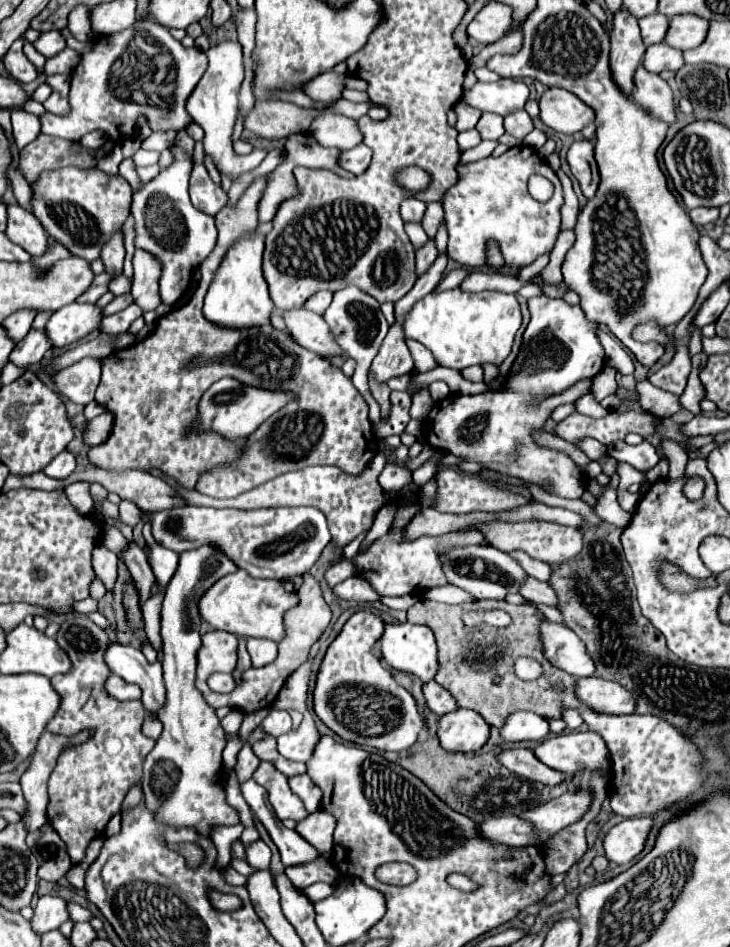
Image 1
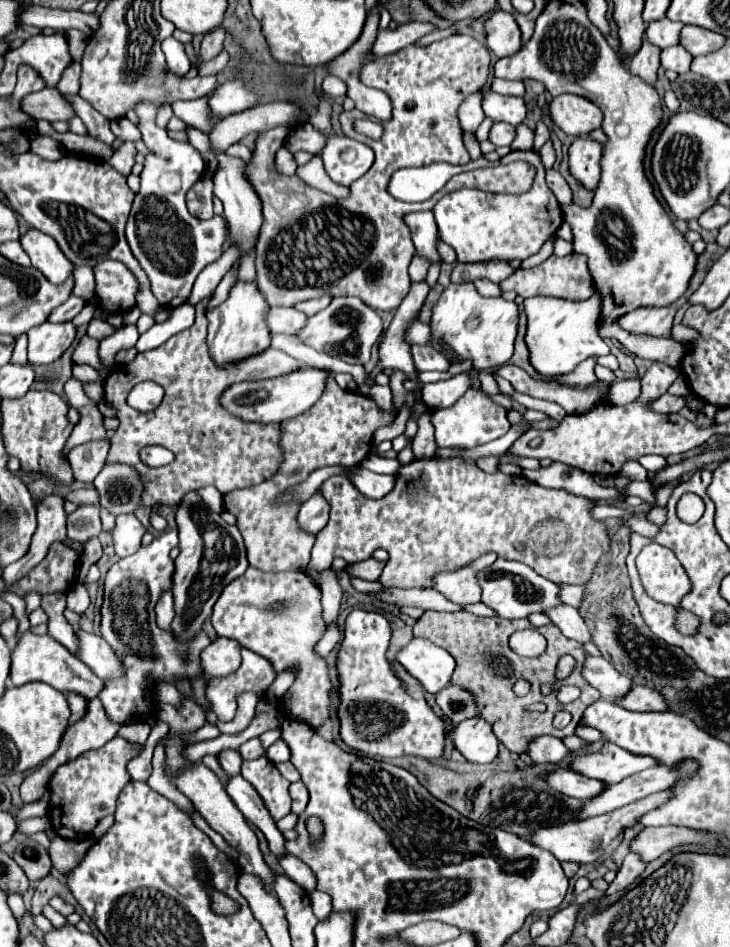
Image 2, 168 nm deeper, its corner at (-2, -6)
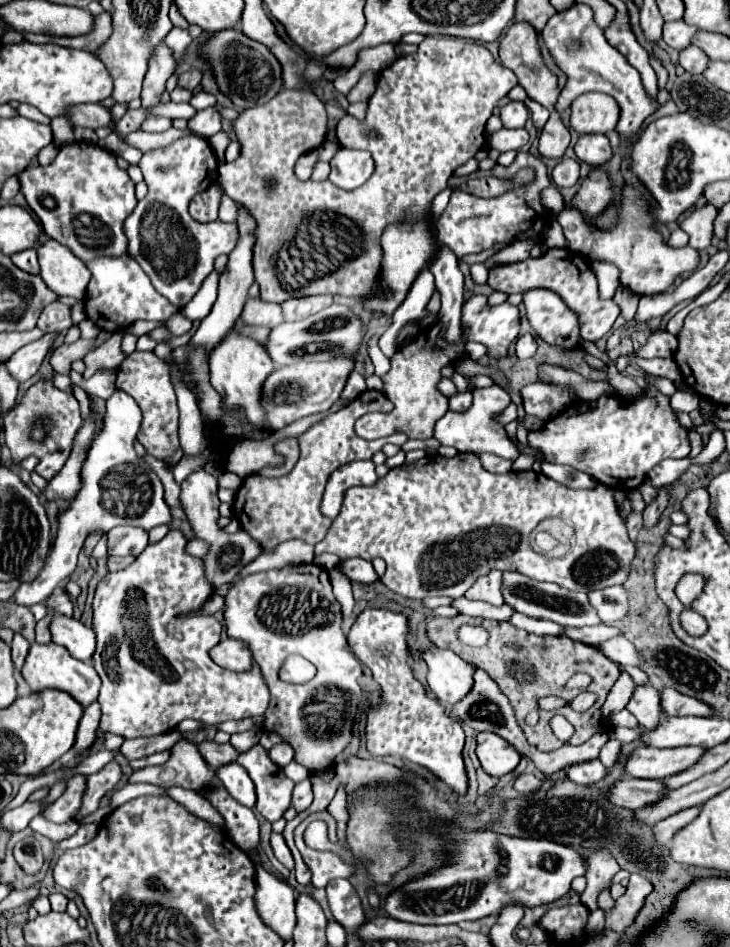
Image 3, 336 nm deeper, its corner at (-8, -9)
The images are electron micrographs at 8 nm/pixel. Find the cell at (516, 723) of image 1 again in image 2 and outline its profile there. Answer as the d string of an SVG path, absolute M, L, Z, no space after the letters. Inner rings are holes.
M543 735L543 737L531 741L529 755L531 755L531 759L535 763L553 763L553 765L559 765L561 761L565 761L571 755L571 749L567 749L563 745L563 741L559 741L557 737Z

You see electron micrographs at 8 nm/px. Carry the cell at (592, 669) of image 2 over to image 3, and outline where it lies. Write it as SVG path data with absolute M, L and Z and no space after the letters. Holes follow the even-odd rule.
M651 684L635 686L627 710L639 720L641 726L657 726L657 718L663 716L659 706L659 692Z

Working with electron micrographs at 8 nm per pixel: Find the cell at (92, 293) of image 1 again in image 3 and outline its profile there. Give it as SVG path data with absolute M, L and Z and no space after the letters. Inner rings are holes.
M63 302L49 304L37 322L37 328L43 332L61 332L65 334L73 326L71 320L71 306L65 306Z

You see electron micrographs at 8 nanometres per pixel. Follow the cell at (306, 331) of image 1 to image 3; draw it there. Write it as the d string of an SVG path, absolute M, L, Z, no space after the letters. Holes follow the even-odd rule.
M249 298L247 300L241 318L251 326L267 326L267 328L275 328L281 322L285 322L283 310L281 310L279 304L263 302L259 298Z

